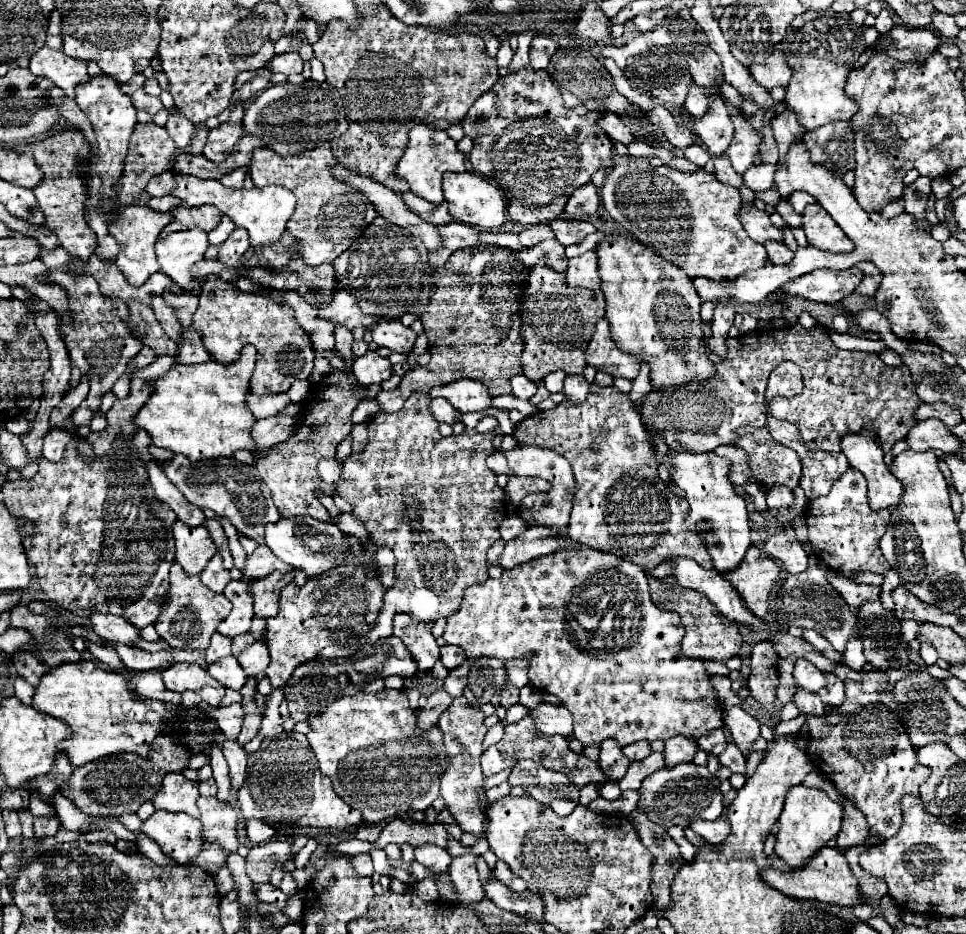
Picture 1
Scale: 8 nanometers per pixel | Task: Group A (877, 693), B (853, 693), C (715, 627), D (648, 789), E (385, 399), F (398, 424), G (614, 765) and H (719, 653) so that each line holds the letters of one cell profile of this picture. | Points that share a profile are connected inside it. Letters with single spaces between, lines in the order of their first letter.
A B
C H
D
E
F
G

